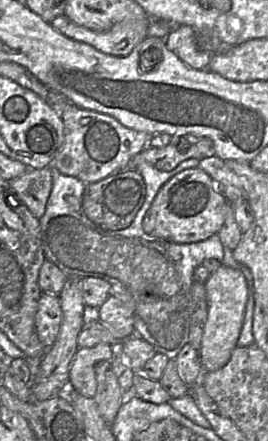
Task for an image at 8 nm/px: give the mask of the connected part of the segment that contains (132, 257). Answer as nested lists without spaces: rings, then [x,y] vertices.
[[[187,159],[171,171],[160,171],[148,164],[140,165],[136,170],[141,174],[146,185],[145,201],[129,227],[121,230],[105,230],[93,223],[82,209],[82,197],[88,184],[77,178],[63,175],[56,168],[50,167],[52,190],[48,198],[44,215],[39,219],[39,241],[45,260],[56,265],[67,277],[95,277],[111,285],[111,296],[120,299],[132,312],[135,335],[153,346],[155,351],[175,359],[180,350],[189,343],[190,333],[190,288],[194,283],[193,273],[206,259],[222,261],[223,245],[218,235],[196,243],[174,243],[146,233],[143,219],[160,188],[179,172],[198,166],[198,159]]]

